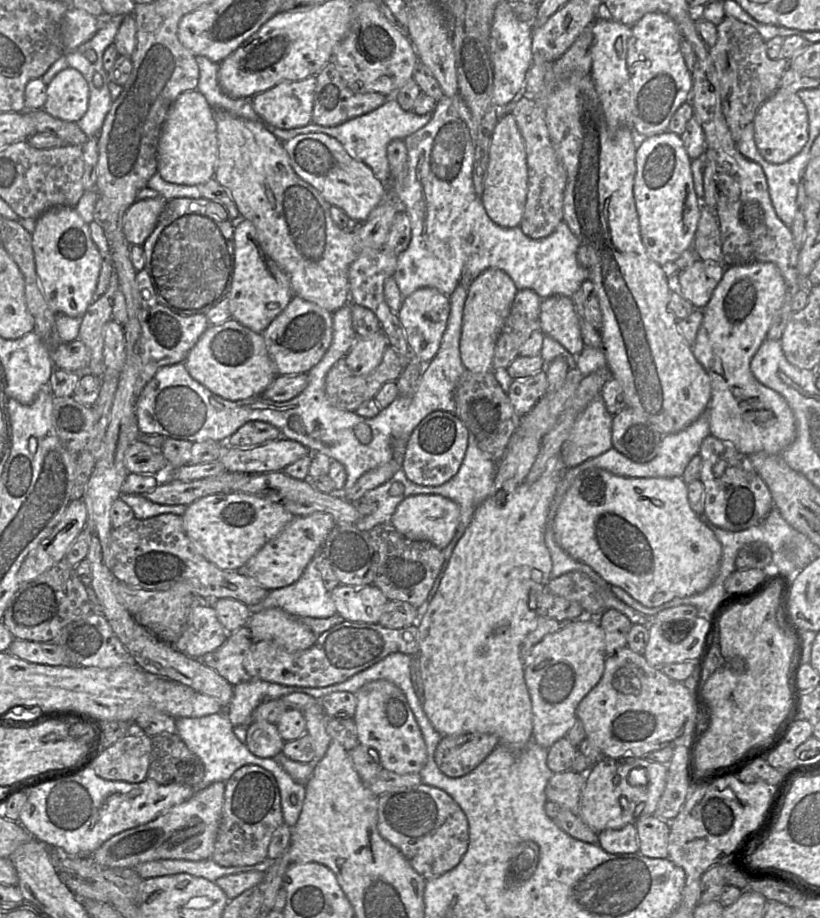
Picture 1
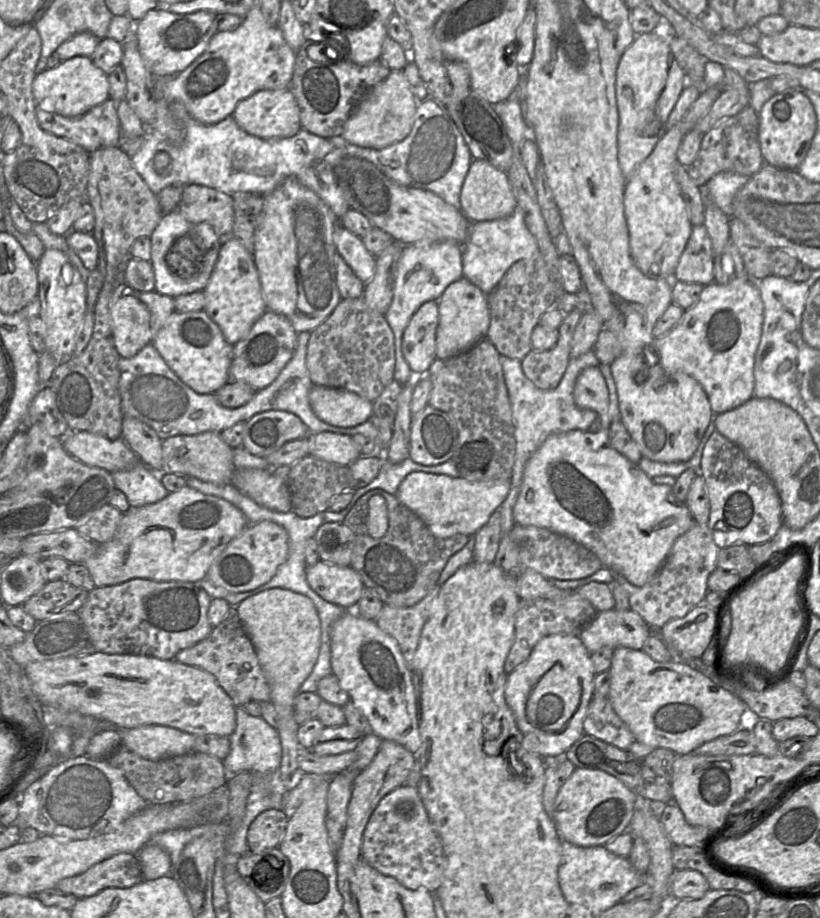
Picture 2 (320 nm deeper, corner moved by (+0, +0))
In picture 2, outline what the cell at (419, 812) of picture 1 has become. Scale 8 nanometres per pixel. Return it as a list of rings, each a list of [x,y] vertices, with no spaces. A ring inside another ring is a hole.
[[[401,785],[380,800],[363,833],[361,859],[408,889],[436,892],[447,860],[442,841],[432,826],[417,787]]]

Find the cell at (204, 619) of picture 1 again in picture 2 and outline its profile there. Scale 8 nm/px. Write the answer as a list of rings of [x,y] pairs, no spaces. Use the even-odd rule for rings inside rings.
[[[135,578],[118,585],[95,586],[76,613],[97,652],[173,660],[179,651],[194,646],[211,633],[213,627],[207,616],[211,600],[195,583]]]

